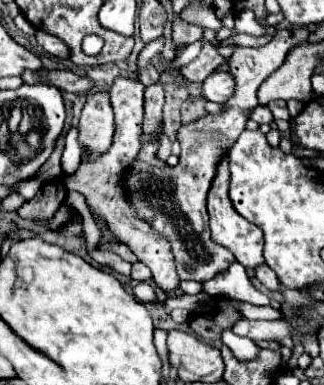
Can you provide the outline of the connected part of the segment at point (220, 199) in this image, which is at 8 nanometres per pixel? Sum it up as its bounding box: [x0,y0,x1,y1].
[208,154,264,268]

